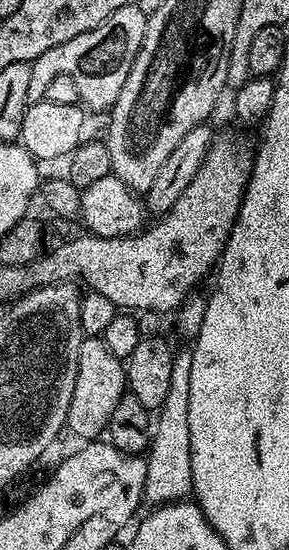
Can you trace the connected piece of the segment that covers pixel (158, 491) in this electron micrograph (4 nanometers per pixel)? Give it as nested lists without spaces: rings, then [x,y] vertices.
[[[177,348],[170,371],[170,392],[154,417],[150,444],[146,450],[146,483],[144,501],[155,507],[173,501],[183,501],[192,493],[190,471],[190,363],[192,350]]]

